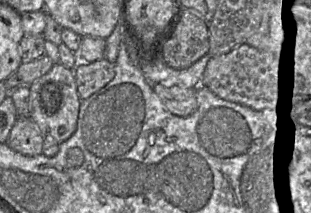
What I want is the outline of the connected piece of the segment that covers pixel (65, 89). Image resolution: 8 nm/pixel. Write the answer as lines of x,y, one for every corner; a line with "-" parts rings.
55,63
43,76
29,85
30,88
30,118
46,137
62,143
76,130
81,98
79,97
73,69

